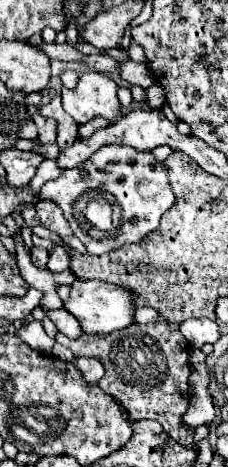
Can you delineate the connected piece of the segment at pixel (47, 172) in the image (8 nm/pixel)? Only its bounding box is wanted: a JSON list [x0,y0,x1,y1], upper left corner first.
[31,160,63,192]

